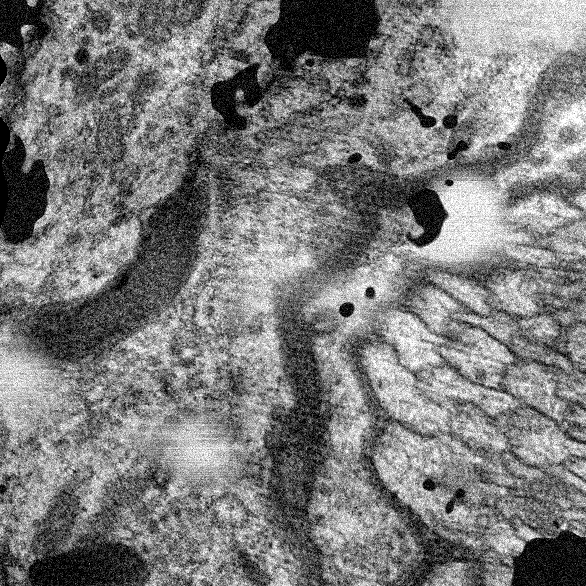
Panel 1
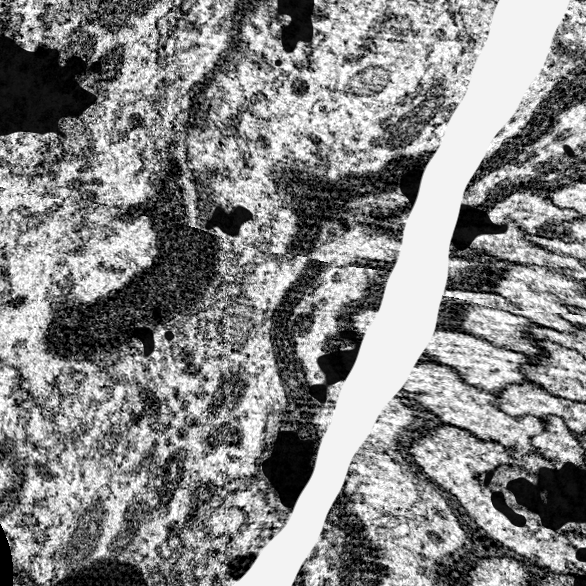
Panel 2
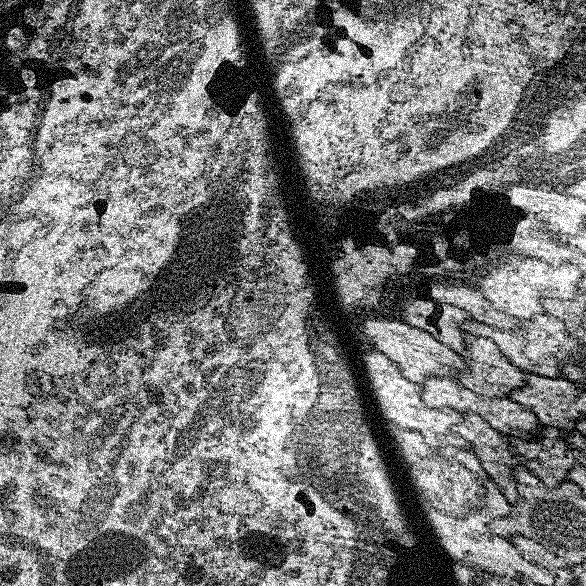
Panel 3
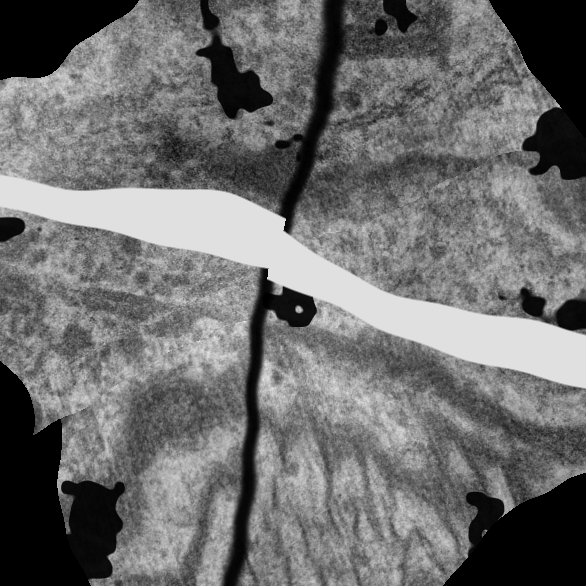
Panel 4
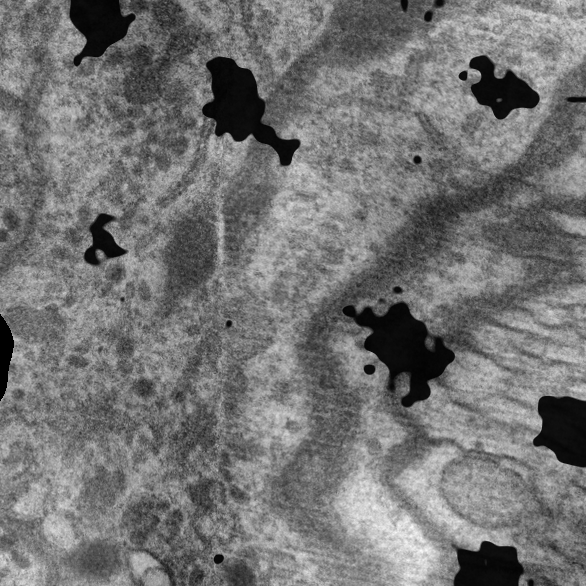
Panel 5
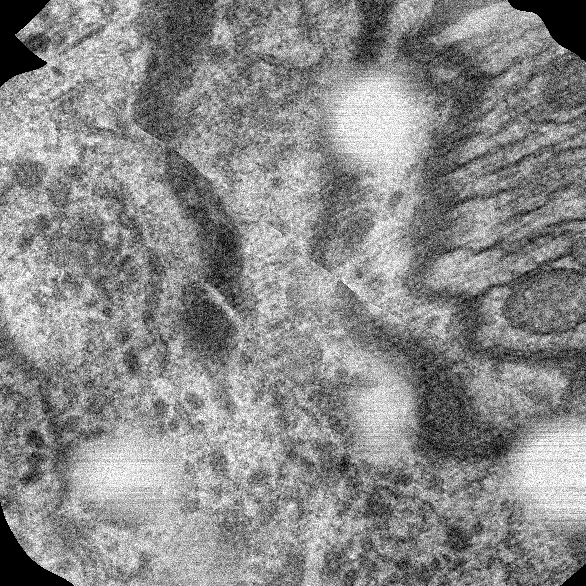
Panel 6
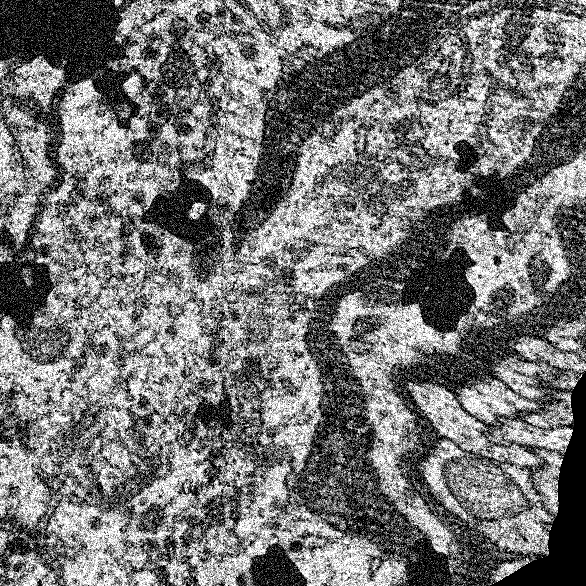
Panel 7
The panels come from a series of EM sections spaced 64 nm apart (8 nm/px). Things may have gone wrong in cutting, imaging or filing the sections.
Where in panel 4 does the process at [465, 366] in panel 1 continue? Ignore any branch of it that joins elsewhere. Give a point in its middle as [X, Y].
[330, 547]

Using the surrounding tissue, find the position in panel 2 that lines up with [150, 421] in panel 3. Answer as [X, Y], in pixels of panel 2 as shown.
[145, 434]

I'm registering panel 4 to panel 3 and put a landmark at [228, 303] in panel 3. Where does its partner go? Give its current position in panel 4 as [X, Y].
[228, 273]

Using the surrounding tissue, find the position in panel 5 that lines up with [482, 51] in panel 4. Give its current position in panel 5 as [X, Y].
[220, 0]

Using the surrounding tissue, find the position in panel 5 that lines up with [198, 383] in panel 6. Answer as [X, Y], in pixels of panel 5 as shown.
[157, 281]

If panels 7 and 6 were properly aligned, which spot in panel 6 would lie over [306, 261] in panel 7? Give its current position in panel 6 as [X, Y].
[305, 265]

